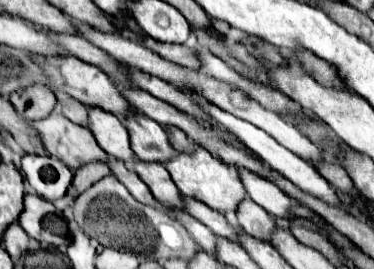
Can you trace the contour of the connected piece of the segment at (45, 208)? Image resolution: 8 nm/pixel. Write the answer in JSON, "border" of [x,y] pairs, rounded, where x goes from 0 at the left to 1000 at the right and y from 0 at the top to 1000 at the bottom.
{"border":[[[64,725],[64,784],[48,807],[48,829],[80,881],[102,888],[118,918],[171,918],[182,888],[134,888],[134,874],[112,874],[118,866],[112,814],[134,792],[144,792],[139,755],[118,747],[102,725]]]}

